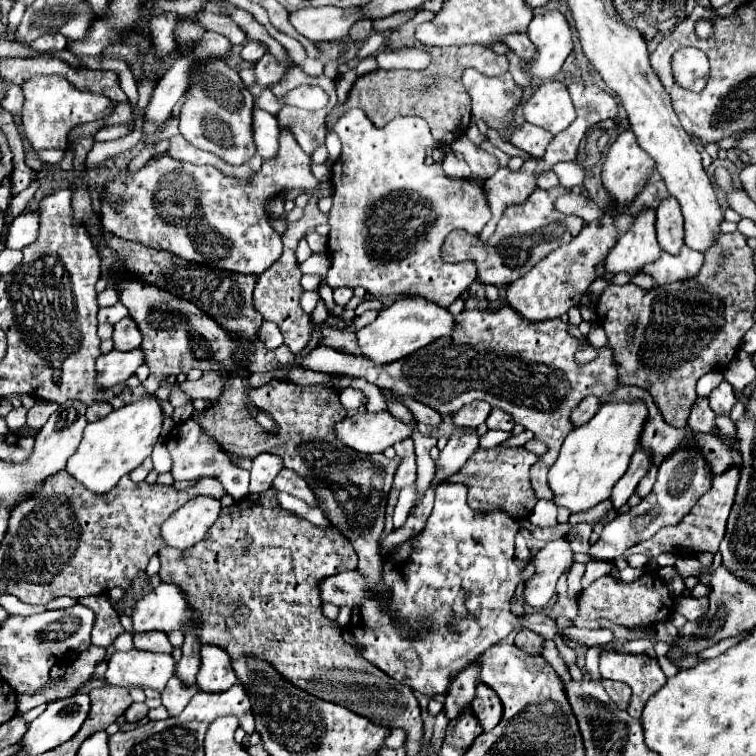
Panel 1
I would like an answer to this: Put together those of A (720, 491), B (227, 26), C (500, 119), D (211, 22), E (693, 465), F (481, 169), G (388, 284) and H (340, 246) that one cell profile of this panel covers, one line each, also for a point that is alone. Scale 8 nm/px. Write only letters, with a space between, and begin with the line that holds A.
A
B D
C
E
F
G H

